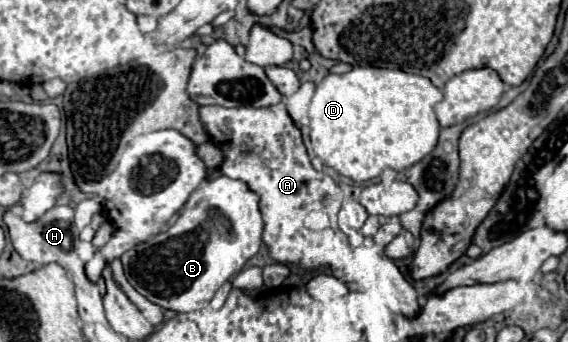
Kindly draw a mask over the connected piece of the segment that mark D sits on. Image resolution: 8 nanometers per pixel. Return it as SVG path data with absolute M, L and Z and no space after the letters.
M359 66L347 74L327 74L309 108L313 152L325 166L355 182L377 178L387 168L411 168L437 144L439 122L433 108L441 100L441 90L429 78L403 70Z

